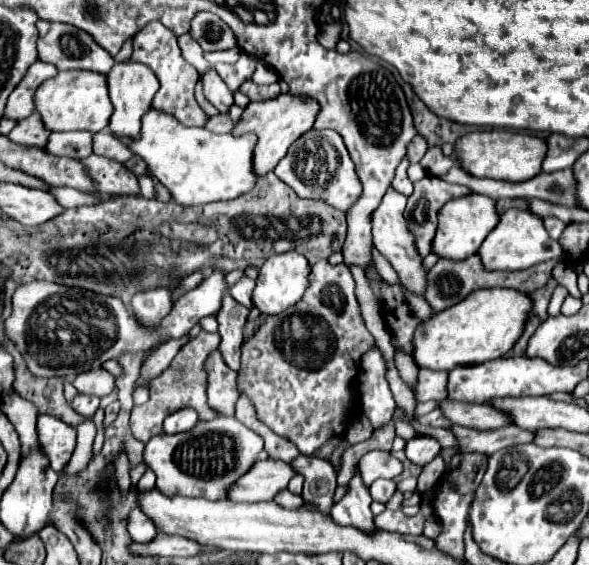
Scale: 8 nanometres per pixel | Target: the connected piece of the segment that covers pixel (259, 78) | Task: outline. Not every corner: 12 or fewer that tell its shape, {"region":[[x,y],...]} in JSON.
{"region":[[258,62],[252,80],[256,84],[278,82],[278,74]]}

